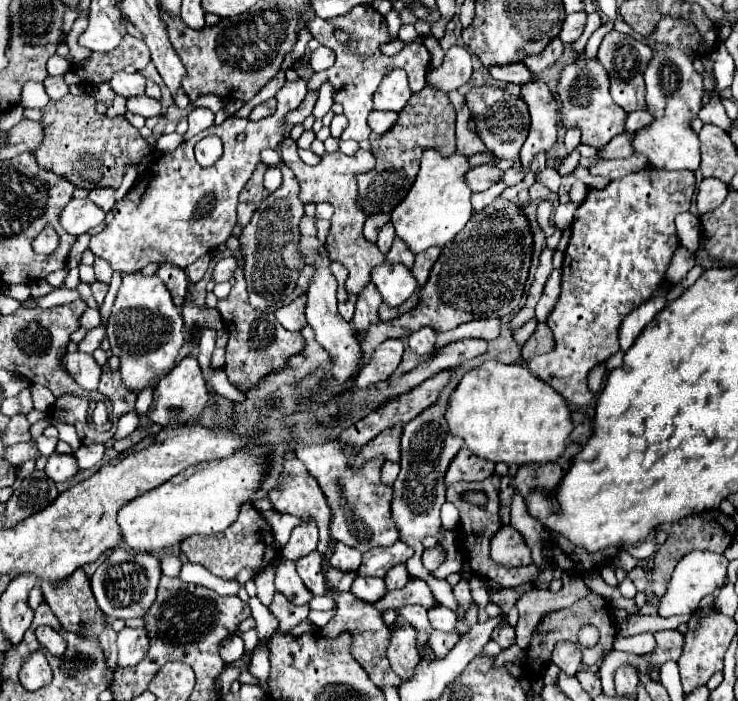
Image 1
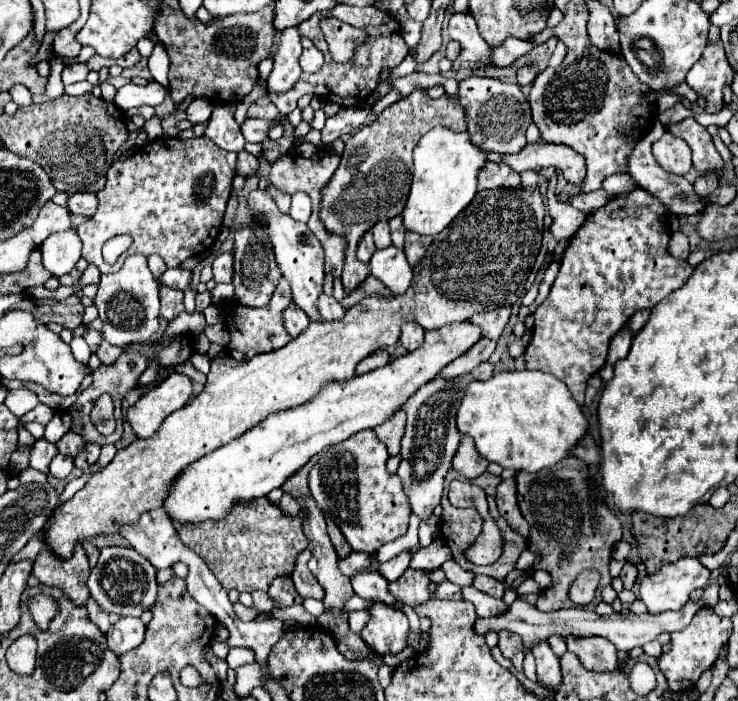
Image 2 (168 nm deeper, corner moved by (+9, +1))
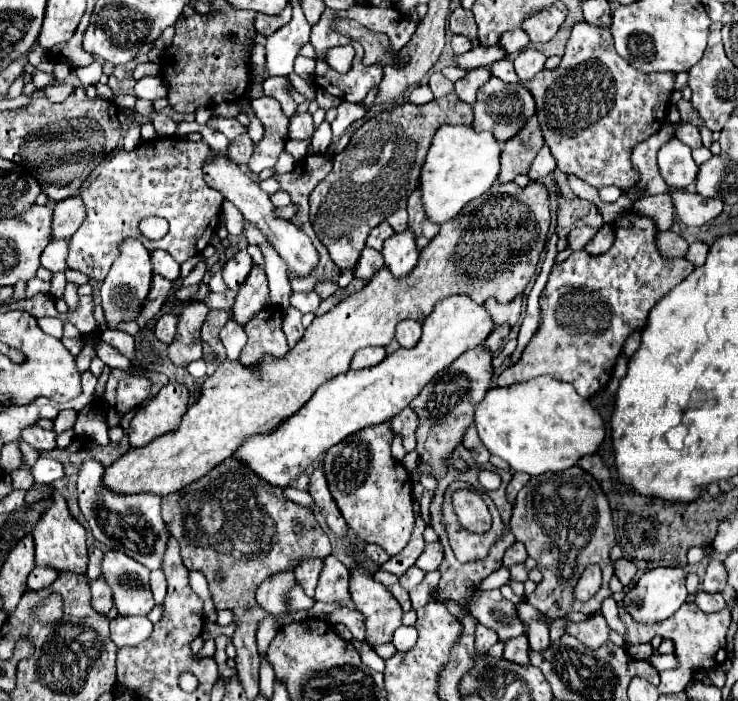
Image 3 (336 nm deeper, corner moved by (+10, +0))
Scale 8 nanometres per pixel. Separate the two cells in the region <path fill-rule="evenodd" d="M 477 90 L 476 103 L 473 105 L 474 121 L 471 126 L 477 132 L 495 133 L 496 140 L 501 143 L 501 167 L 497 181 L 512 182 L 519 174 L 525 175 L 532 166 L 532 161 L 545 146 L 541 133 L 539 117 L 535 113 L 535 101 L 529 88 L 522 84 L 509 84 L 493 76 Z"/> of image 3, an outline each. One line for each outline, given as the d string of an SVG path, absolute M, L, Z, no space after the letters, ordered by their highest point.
M493 75L489 79L477 90L476 103L473 105L474 121L471 126L477 132L495 133L496 140L503 144L515 136L515 132L519 132L535 113L535 101L529 88L523 86L523 83L509 84Z
M533 113L524 127L501 145L501 167L497 181L508 183L519 174L527 174L532 161L543 146L545 139L541 133L539 117Z

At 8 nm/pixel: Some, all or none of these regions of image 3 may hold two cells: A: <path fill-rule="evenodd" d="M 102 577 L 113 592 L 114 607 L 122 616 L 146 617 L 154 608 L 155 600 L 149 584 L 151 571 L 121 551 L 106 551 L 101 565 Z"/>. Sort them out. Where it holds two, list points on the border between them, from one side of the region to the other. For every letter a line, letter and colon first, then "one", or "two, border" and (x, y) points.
A: one

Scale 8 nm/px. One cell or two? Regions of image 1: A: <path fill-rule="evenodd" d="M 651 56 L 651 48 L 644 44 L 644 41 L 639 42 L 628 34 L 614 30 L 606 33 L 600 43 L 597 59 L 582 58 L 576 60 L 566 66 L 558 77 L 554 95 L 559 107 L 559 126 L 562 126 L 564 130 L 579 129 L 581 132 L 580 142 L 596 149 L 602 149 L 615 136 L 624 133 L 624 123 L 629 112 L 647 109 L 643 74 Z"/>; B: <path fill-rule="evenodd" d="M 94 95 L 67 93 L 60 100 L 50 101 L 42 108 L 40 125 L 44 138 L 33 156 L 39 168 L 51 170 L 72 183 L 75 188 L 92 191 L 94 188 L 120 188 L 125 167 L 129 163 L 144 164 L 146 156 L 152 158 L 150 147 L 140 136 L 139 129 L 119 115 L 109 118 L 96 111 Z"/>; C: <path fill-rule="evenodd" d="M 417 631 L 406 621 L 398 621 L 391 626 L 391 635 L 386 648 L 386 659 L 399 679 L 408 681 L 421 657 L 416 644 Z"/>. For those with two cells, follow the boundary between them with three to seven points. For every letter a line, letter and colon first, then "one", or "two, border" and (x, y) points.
A: two, border (597, 59), (609, 78), (609, 94), (613, 101), (628, 113)
B: one
C: one

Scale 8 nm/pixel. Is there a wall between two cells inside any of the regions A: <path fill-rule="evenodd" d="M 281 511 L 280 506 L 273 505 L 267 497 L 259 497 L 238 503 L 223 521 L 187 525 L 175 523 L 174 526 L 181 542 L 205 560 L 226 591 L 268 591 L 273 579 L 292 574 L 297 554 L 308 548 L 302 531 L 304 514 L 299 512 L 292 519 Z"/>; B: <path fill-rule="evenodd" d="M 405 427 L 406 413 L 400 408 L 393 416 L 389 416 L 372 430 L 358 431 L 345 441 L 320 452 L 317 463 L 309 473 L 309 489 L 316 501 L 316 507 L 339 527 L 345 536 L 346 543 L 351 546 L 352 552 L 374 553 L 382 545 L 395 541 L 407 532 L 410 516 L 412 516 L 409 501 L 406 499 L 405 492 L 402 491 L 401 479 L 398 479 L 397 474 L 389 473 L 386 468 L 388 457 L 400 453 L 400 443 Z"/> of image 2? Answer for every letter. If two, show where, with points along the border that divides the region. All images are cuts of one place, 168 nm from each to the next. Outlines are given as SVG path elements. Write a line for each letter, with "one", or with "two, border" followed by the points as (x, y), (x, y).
A: one
B: two, border (372, 430), (385, 446), (389, 455)

